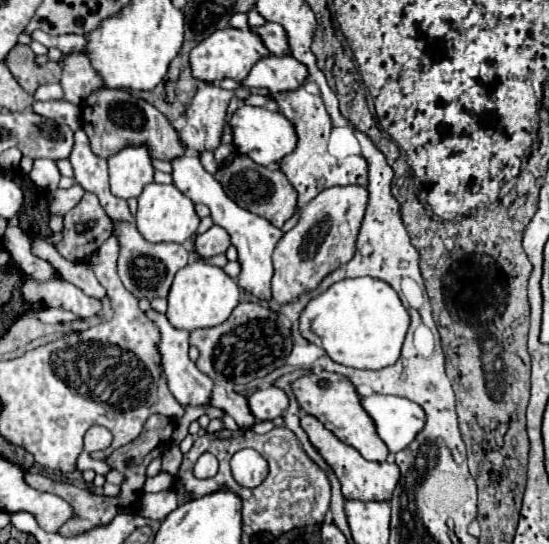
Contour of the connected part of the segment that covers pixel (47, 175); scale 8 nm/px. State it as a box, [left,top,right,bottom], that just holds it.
[29,159,61,191]

